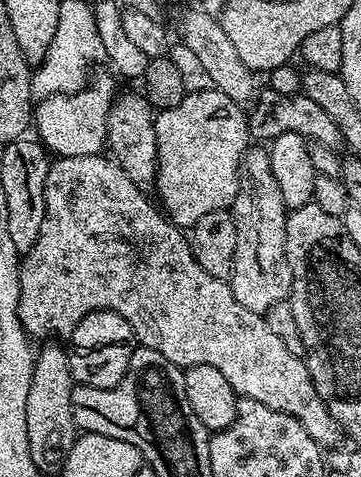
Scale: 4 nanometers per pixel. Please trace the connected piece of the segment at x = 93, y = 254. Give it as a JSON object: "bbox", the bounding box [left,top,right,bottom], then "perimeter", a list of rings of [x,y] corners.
{"bbox":[17,154,343,449],"perimeter":[[[104,154],[84,155],[83,157],[62,155],[50,162],[47,185],[45,186],[43,225],[39,229],[39,237],[35,237],[35,245],[31,245],[31,249],[24,252],[17,272],[19,277],[17,316],[26,335],[30,337],[38,335],[41,341],[48,340],[50,337],[61,337],[57,335],[69,337],[72,336],[75,325],[79,325],[79,321],[83,321],[83,317],[87,317],[91,312],[114,311],[127,321],[127,325],[131,325],[136,342],[140,346],[155,349],[155,353],[163,353],[163,357],[167,357],[167,361],[171,361],[176,367],[182,369],[195,365],[215,365],[215,369],[219,369],[219,373],[223,373],[223,377],[227,377],[227,385],[231,385],[231,389],[238,397],[260,401],[263,405],[270,406],[271,409],[279,409],[281,413],[295,417],[295,421],[299,421],[299,425],[303,425],[303,429],[307,429],[307,433],[311,433],[311,437],[316,441],[318,447],[328,449],[328,447],[335,446],[340,439],[343,439],[341,426],[333,420],[327,405],[323,405],[319,393],[315,393],[315,385],[311,381],[304,358],[291,353],[291,349],[287,349],[287,345],[283,345],[283,341],[279,341],[279,337],[275,337],[275,333],[271,333],[271,329],[267,329],[264,314],[239,305],[239,301],[235,301],[235,293],[230,289],[226,280],[207,273],[207,269],[203,269],[203,265],[199,265],[199,261],[195,261],[186,232],[169,222],[168,218],[159,210],[158,204],[152,198],[149,200],[145,195],[148,194],[142,188],[137,187],[135,181],[131,181],[131,177],[127,177],[127,173],[123,173],[117,160],[106,157]]]}

